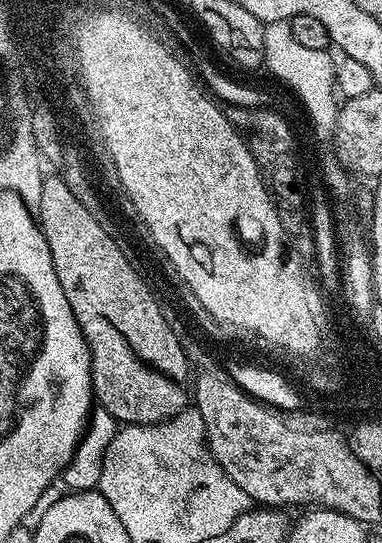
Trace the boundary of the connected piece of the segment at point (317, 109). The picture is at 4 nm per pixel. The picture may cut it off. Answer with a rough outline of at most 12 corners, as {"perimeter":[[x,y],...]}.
{"perimeter":[[290,21],[263,30],[265,69],[334,134],[341,108],[336,58],[293,36]]}

